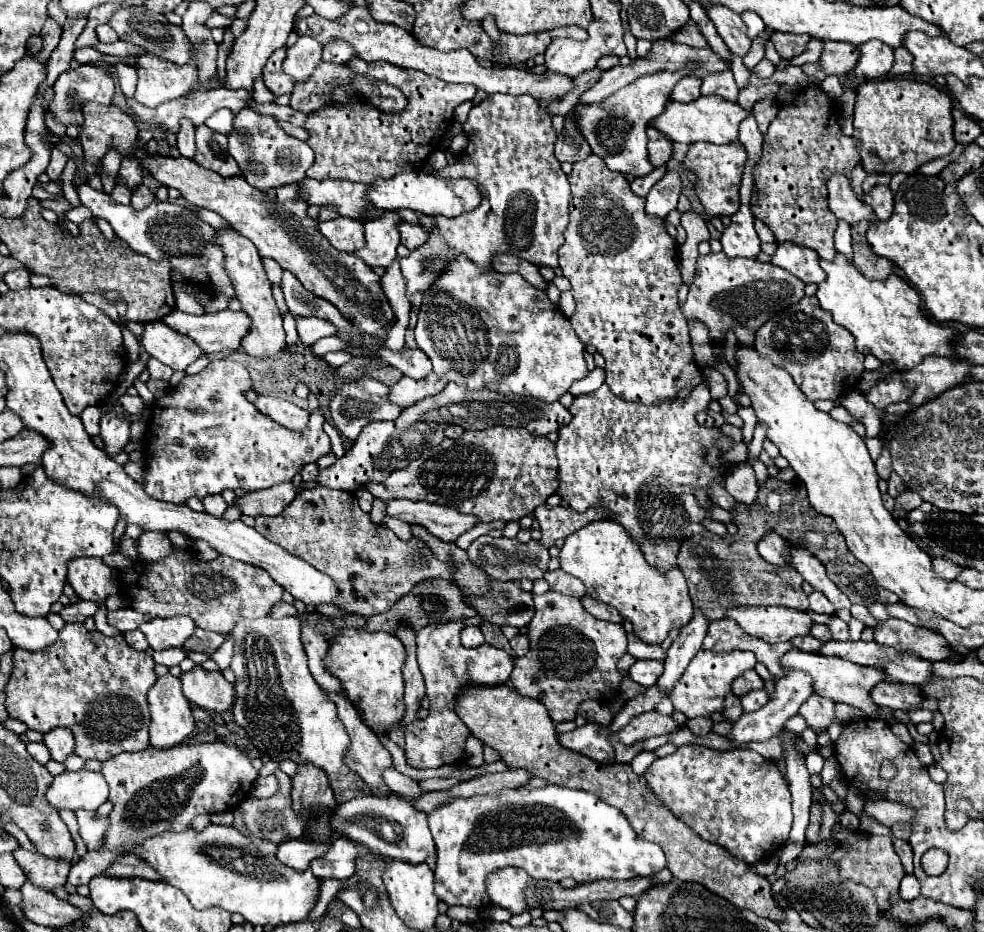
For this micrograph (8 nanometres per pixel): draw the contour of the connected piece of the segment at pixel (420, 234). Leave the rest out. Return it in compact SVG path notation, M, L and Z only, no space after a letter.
M401 223L399 225L399 231L401 231L401 243L407 247L407 249L417 249L421 247L423 243L427 243L427 233L419 227L419 225L409 225L409 223Z

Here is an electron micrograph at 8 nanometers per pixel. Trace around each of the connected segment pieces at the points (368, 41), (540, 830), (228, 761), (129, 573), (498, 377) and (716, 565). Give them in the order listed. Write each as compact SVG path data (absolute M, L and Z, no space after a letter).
M351 7L351 11L347 15L343 15L343 19L323 19L321 15L313 13L307 19L299 19L295 23L293 31L297 35L315 37L323 47L335 39L345 41L353 47L355 55L363 61L387 61L387 63L403 67L403 69L423 71L427 75L433 75L433 77L449 81L449 83L471 83L489 95L491 93L507 93L507 95L525 95L527 93L539 101L549 103L549 101L561 99L575 87L571 83L573 79L567 75L559 75L559 73L551 73L551 71L545 71L539 75L539 73L533 73L527 69L513 69L513 67L481 67L467 49L443 53L439 49L425 47L413 37L413 33L403 31L401 27L395 27L395 25L375 21L367 7Z
M547 785L543 789L503 789L501 793L477 795L471 799L453 799L445 805L439 805L429 815L429 829L433 833L435 849L437 849L437 865L435 865L435 895L445 905L463 905L483 911L489 907L491 899L487 899L485 879L491 871L501 867L521 867L533 879L561 881L565 877L575 879L577 883L591 883L599 879L633 879L633 877L649 877L665 869L663 849L655 843L647 843L635 837L635 831L627 823L625 815L619 809L607 805L605 801L595 801L595 795Z
M225 741L213 743L197 743L197 745L175 745L169 749L147 747L137 753L119 753L101 765L101 775L109 785L109 801L113 809L109 813L109 827L103 835L103 847L99 851L87 851L85 857L71 865L67 881L77 887L89 883L95 875L101 875L107 867L111 867L121 855L127 855L143 841L161 835L165 831L185 831L191 827L197 815L211 815L221 811L231 811L233 803L243 801L247 791L257 779L257 769L251 765L249 757L237 747L227 745Z
M127 535L119 537L119 553L133 559L133 567L119 569L119 593L127 597L129 607L151 617L175 617L189 615L197 627L227 635L233 631L239 619L265 617L269 609L281 601L283 587L279 587L267 571L249 563L219 555L213 561L199 561L193 551L173 547L173 553L159 561L141 561L137 553L137 539Z
M467 255L455 257L433 287L423 293L415 339L417 347L431 359L437 375L445 375L449 381L463 383L469 389L489 387L501 395L535 397L551 403L567 393L573 381L589 373L583 343L571 329L569 319L549 301L545 291L531 287L519 273L503 275L493 269L481 269Z
M767 479L759 485L757 499L751 505L735 505L731 509L733 523L737 527L735 535L693 535L691 537L691 551L685 547L685 543L679 547L679 567L685 573L689 595L695 607L699 607L709 621L725 617L727 609L741 607L753 607L753 605L789 605L801 611L809 609L808 596L802 589L804 579L792 567L775 567L767 563L757 553L757 541L761 535L775 531L789 543L803 543L803 545L819 545L819 561L825 565L827 575L835 585L849 597L851 603L859 605L873 605L873 603L899 603L899 597L891 591L879 589L873 575L859 563L851 551L847 551L845 539L841 531L837 529L835 521L831 517L819 515L807 499L807 489L801 481L779 481L779 479Z

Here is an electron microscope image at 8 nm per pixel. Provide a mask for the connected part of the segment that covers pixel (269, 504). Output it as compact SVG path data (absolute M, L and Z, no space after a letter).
M279 483L269 489L259 489L253 493L245 493L241 499L235 499L235 505L243 515L259 517L259 515L279 515L289 503L295 499L293 483Z

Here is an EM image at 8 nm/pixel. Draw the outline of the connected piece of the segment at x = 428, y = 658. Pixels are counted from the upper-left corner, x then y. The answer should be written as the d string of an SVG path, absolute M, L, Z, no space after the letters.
M449 621L449 623L435 623L431 627L423 627L417 633L417 661L421 673L425 677L427 697L431 701L429 715L423 721L413 721L405 727L405 755L407 763L415 769L427 767L441 767L441 765L455 765L463 761L465 753L465 739L471 735L465 723L455 715L455 697L457 693L469 685L499 685L505 683L513 669L513 659L503 651L495 649L487 643L475 649L465 649L461 643L461 629L463 621Z

